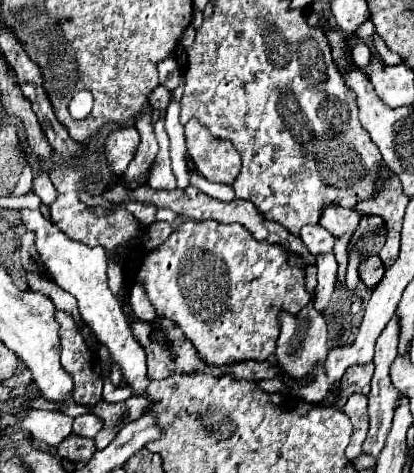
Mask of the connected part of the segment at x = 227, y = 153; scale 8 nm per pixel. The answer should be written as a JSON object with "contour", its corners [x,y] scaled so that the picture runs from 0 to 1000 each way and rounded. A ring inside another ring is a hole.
{"contour":[[[461,252],[447,264],[447,302],[471,353],[500,383],[563,391],[582,357],[582,328],[558,298],[514,290],[476,252]]]}

